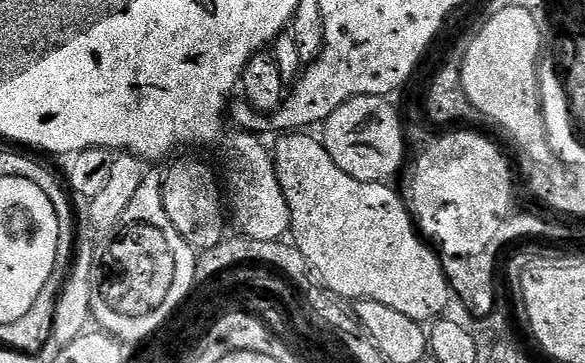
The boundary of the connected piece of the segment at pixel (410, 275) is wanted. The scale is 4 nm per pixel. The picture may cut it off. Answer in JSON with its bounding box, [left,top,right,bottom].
[274,131,450,323]

